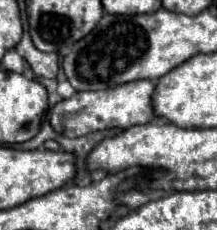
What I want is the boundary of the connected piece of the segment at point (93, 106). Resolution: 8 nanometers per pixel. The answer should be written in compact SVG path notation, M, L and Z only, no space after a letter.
M149 79L131 81L105 91L75 93L71 99L59 101L51 109L51 125L59 135L83 137L103 129L129 129L133 125L151 123L153 119L157 119L153 111L153 93L155 93L155 83Z

